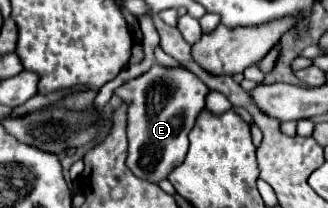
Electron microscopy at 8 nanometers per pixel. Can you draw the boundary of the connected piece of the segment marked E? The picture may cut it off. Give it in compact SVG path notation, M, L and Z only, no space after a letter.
M154 64L146 74L128 80L116 94L128 104L128 168L144 180L158 184L188 152L188 132L206 108L208 86L184 66L164 68Z

